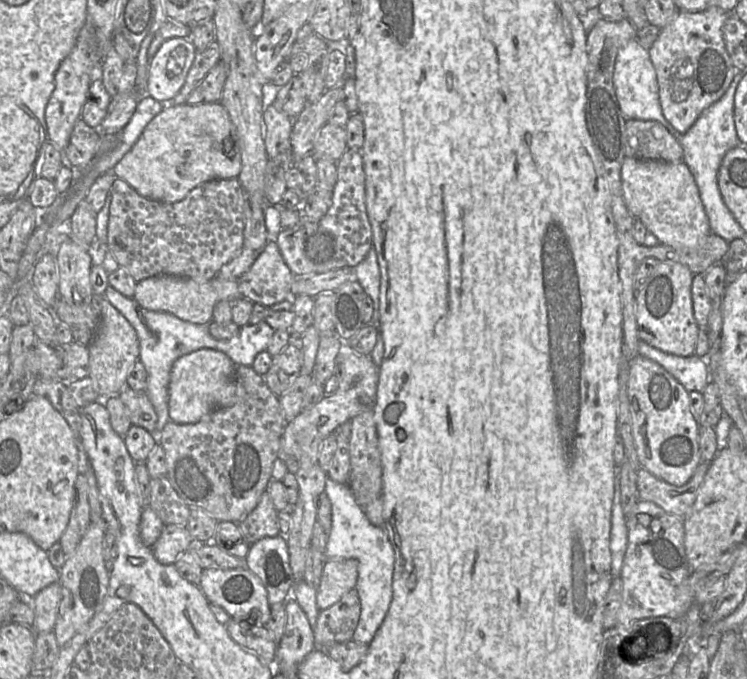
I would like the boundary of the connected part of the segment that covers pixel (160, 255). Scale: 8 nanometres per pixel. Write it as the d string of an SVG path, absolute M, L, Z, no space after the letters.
M116 178L111 187L106 249L112 253L120 268L136 282L156 275L171 275L208 281L244 248L245 191L238 178L219 179L203 183L176 203L162 203L138 194L127 182Z

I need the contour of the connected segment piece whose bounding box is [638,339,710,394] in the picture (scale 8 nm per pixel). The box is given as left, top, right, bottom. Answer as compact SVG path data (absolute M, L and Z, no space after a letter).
M639 339L638 354L661 365L688 391L703 390L710 381L710 371L706 359L697 355L677 356L658 350Z

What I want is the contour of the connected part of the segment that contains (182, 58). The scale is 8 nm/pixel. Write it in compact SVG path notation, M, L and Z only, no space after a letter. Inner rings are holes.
M190 39L164 41L149 63L147 95L164 105L171 104L185 83L195 55Z

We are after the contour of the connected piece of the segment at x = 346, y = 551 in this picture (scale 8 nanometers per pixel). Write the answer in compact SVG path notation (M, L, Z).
M327 476L325 495L332 504L332 523L327 533L325 559L356 559L358 561L358 578L355 589L360 599L360 618L352 640L369 645L382 625L392 601L395 553L384 527L375 526L368 520L361 507L356 503L348 484L338 483Z

